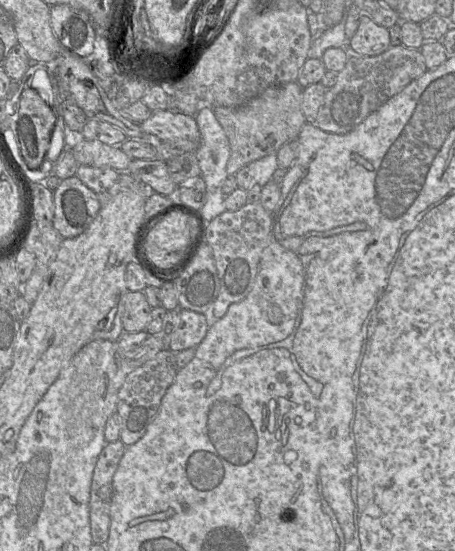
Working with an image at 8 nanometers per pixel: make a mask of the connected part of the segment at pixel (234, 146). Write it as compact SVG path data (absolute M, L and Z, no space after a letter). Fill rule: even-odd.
M291 81L267 88L242 106L213 108L229 140L228 175L235 175L251 162L276 153L281 146L297 139L306 123L306 117L302 111L303 89L297 81Z

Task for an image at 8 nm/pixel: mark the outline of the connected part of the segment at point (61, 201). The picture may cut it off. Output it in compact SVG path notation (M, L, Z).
M75 175L61 181L54 191L53 227L63 239L74 238L83 233L95 219L101 208L96 194Z

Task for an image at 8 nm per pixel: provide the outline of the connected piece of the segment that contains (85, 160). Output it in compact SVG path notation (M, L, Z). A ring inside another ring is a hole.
M83 140L72 149L79 165L109 167L118 172L125 172L131 158L120 148L100 141Z

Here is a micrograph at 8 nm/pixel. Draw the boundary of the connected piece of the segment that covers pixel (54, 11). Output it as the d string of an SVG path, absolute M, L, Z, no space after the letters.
M66 4L50 8L50 24L61 45L81 58L94 51L96 32L88 13Z

